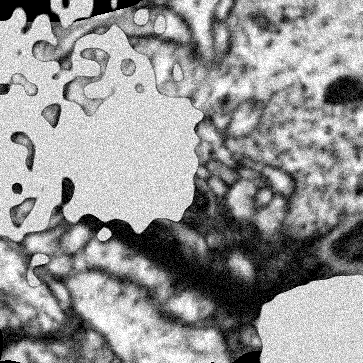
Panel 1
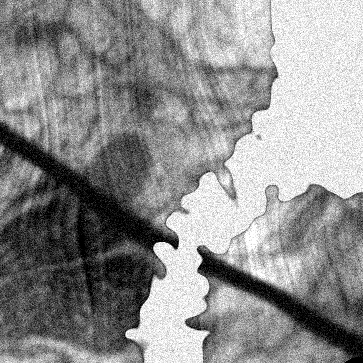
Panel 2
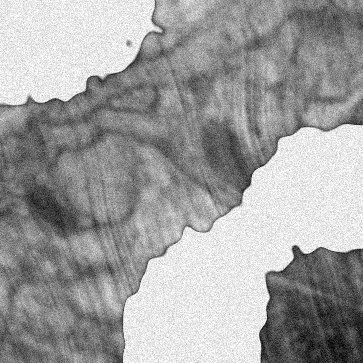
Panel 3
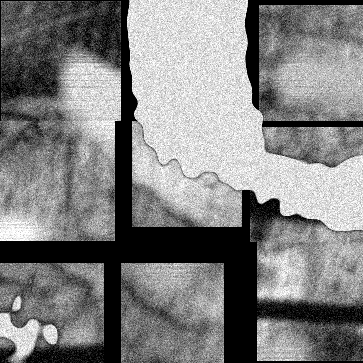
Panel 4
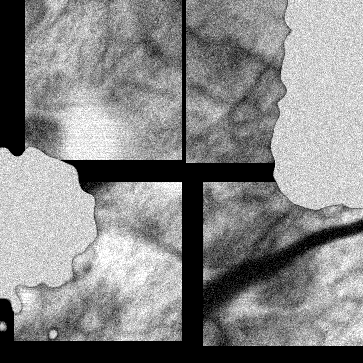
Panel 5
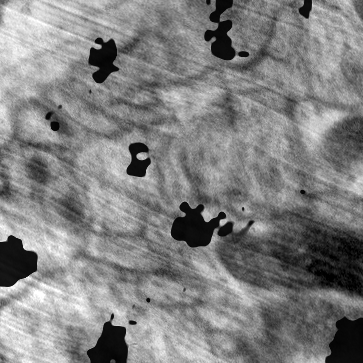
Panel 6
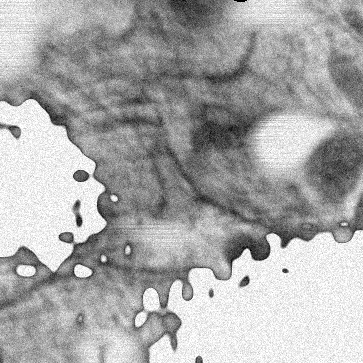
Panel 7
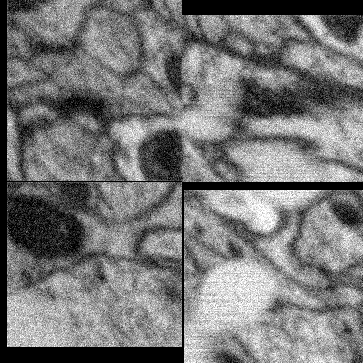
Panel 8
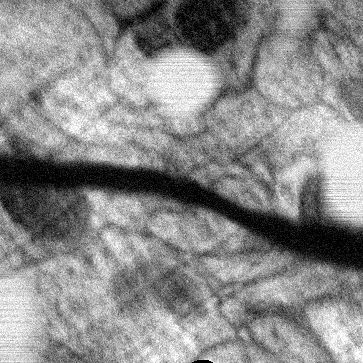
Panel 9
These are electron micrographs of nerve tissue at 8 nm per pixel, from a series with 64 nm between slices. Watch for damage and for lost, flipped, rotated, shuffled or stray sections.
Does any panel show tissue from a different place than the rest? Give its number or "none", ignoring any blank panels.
1

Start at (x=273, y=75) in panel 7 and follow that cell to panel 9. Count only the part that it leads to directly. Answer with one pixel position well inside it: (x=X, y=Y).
(x=282, y=66)

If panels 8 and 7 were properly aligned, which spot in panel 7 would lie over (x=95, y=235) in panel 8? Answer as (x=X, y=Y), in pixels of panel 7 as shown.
(x=99, y=242)

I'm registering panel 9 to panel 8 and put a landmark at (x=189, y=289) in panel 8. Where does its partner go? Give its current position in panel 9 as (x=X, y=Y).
(x=1, y=144)

